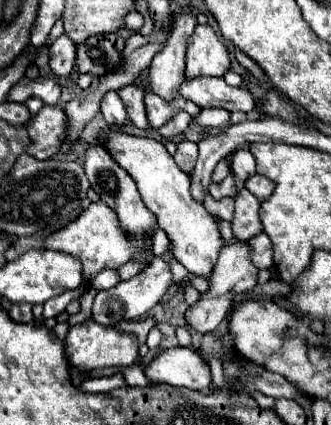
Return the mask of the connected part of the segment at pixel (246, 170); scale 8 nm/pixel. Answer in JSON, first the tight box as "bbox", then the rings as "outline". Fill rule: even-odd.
{"bbox":[231,149,255,181],"outline":[[[239,149],[231,155],[231,173],[241,181],[255,173],[255,159],[249,149]]]}

